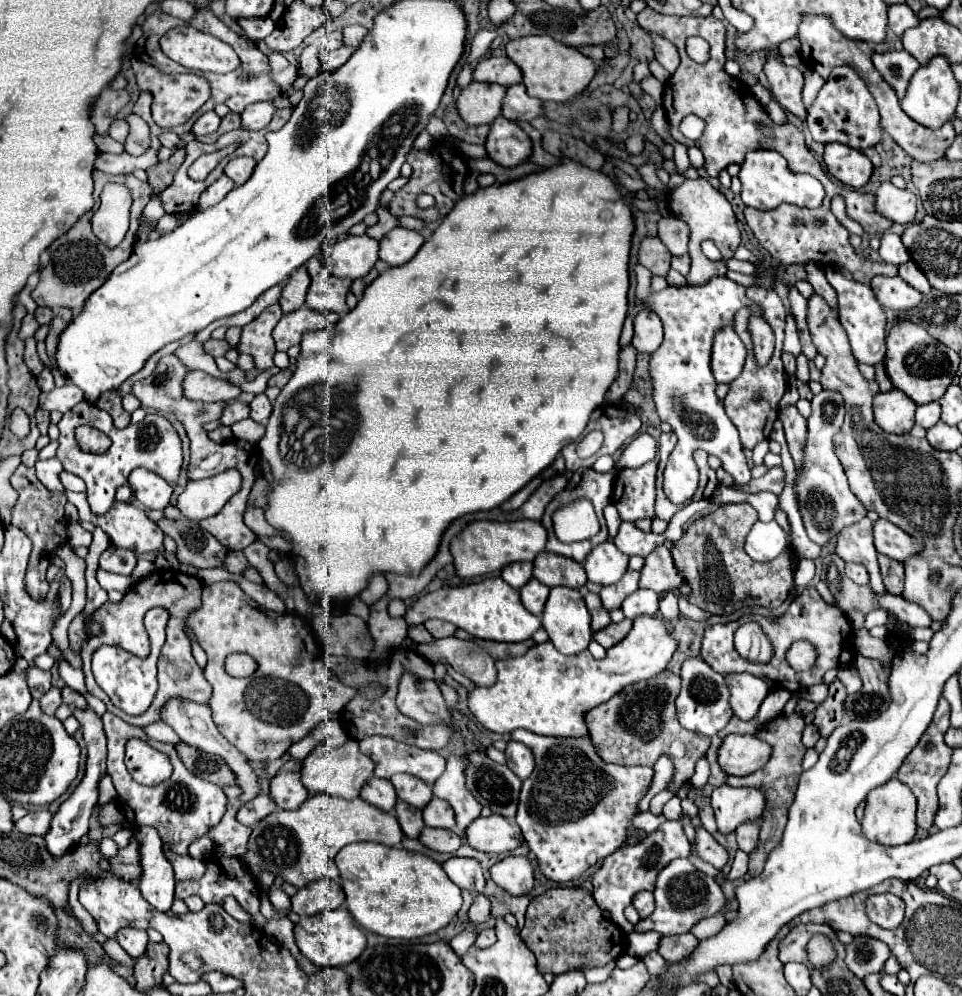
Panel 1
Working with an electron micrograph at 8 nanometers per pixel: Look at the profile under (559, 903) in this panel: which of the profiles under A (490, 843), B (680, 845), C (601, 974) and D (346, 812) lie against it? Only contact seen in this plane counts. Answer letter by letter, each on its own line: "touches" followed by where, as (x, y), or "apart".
A: apart
B: touches (618, 926)
C: touches (600, 966)
D: apart

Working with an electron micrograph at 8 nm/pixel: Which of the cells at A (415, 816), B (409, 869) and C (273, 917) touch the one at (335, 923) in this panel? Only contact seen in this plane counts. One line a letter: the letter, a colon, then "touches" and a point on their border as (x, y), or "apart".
A: apart
B: touches (352, 915)
C: touches (299, 949)

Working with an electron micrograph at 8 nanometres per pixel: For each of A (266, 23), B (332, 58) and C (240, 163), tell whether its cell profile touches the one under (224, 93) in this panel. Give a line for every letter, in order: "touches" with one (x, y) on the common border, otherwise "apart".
A: touches (249, 39)
B: apart
C: apart

